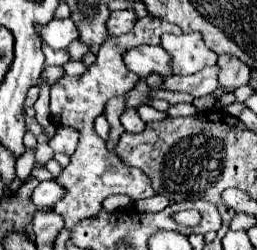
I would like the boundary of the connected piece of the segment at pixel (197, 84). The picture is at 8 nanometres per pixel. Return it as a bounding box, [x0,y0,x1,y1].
[163,65,217,97]

